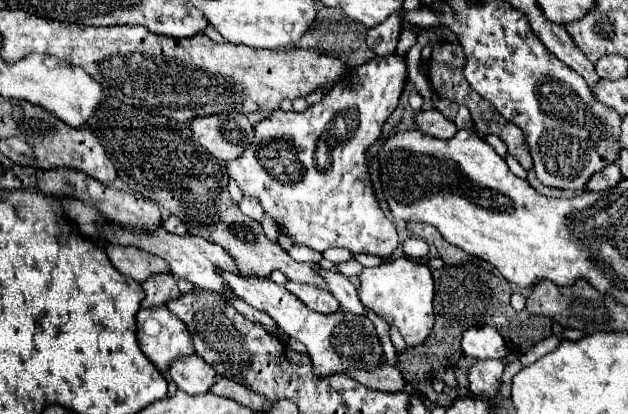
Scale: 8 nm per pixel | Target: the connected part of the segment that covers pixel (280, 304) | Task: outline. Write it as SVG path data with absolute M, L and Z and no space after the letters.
M223 273L229 287L245 303L255 309L265 311L273 321L291 337L301 341L307 347L307 353L313 363L313 371L319 377L331 377L335 373L345 373L347 369L379 369L383 363L383 347L377 337L375 325L365 315L353 315L347 311L335 311L331 315L321 315L305 307L297 297L293 297L283 285L273 283L271 279L257 277L239 277L233 273Z

